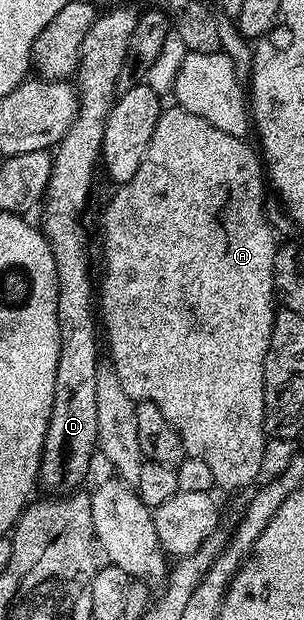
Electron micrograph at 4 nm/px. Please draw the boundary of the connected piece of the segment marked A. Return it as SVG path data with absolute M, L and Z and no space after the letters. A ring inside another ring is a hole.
M169 106L169 110L168 107L161 109L154 136L146 148L142 164L138 164L138 172L134 172L134 180L123 183L104 210L104 284L98 288L98 310L104 313L102 330L108 333L108 350L112 353L110 366L126 395L135 403L158 404L158 408L162 408L162 416L166 416L178 432L185 455L205 462L219 489L240 490L250 485L264 466L264 365L277 312L272 281L278 238L266 217L266 170L251 141L230 136L222 132L222 128L214 128L214 124L202 120L202 116L194 116L194 112L186 112L180 106Z

